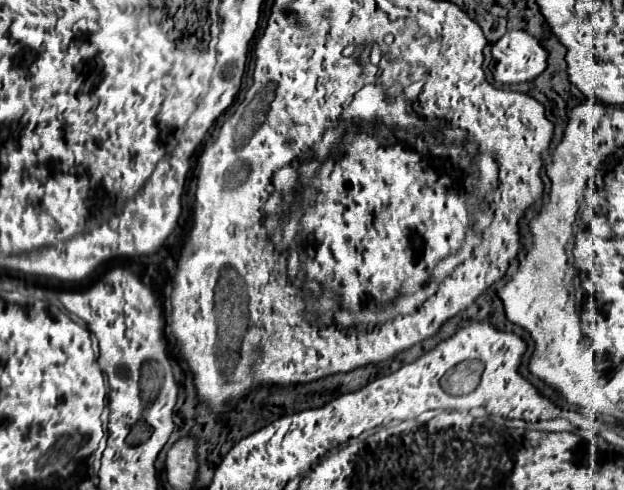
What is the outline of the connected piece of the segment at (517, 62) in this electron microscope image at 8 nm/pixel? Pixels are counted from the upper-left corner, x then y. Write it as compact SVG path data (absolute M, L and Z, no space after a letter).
M509 30L493 46L489 70L501 84L517 84L537 78L547 68L547 50L525 30Z

